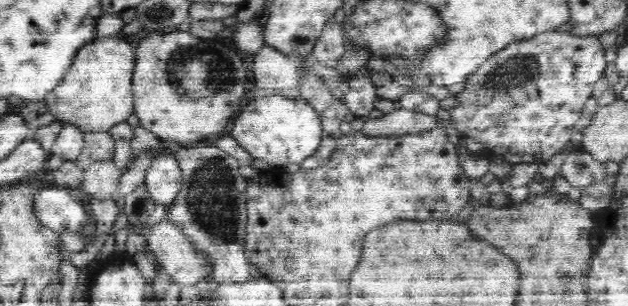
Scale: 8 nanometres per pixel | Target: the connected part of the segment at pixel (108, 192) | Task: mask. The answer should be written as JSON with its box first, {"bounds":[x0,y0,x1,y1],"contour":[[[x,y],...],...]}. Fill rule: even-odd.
{"bounds":[78,159,123,200],"contour":[[[101,159],[93,161],[87,168],[84,168],[83,179],[78,191],[84,193],[84,197],[107,200],[114,198],[117,193],[118,183],[123,169],[118,168],[113,160]]]}

